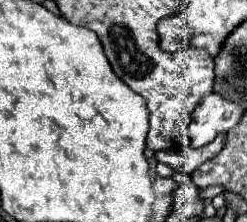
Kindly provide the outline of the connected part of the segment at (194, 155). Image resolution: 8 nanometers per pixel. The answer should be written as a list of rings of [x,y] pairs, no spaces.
[[[220,133],[220,135],[216,135],[216,139],[212,143],[197,149],[190,146],[182,148],[182,151],[170,149],[177,151],[178,157],[172,157],[172,151],[160,151],[160,153],[156,153],[156,159],[160,163],[174,167],[176,172],[190,175],[196,167],[200,167],[200,163],[204,163],[220,153],[220,149],[224,147],[224,137],[226,137],[226,133]]]

